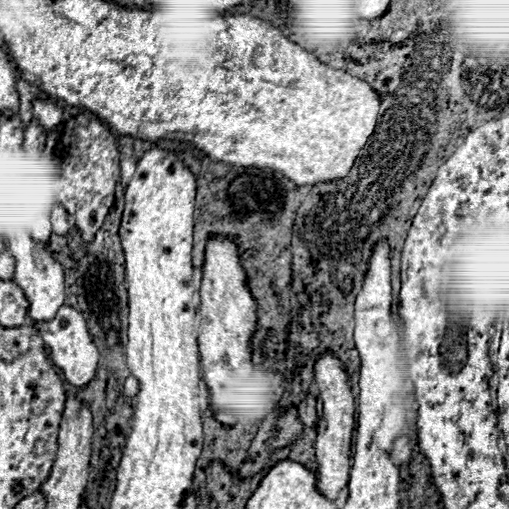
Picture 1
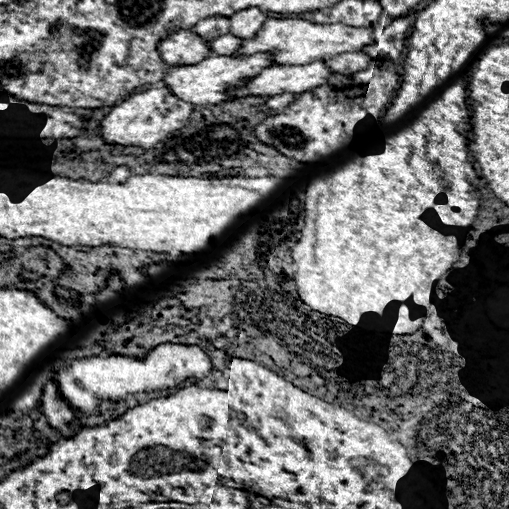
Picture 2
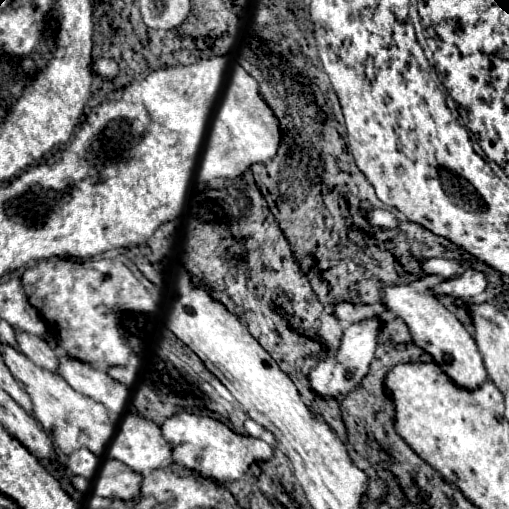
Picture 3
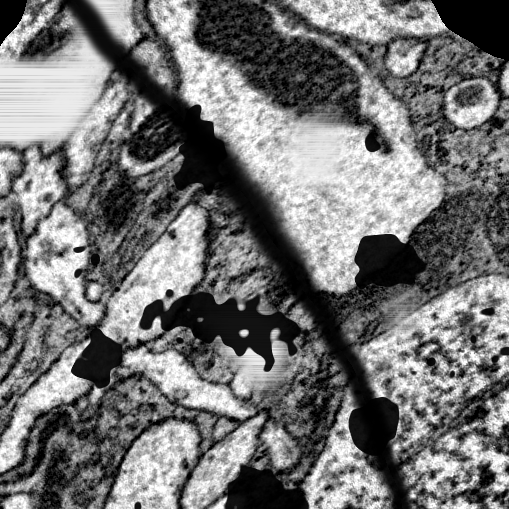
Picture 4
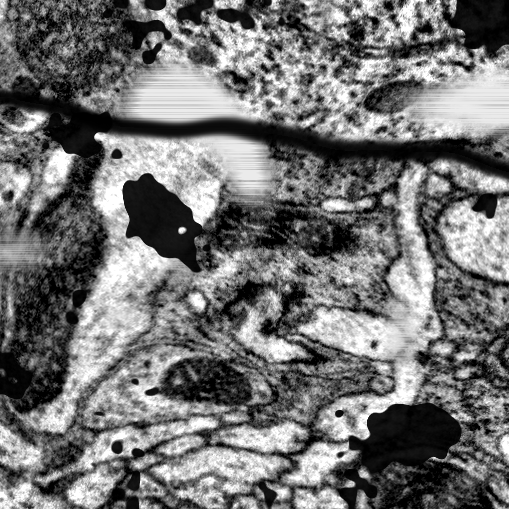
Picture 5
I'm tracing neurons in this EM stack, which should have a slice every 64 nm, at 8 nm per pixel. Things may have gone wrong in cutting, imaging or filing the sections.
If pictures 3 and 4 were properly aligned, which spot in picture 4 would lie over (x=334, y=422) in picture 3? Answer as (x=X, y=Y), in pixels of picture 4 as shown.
(x=131, y=380)

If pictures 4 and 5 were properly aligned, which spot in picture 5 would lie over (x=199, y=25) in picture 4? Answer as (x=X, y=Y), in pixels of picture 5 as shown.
(x=47, y=396)

